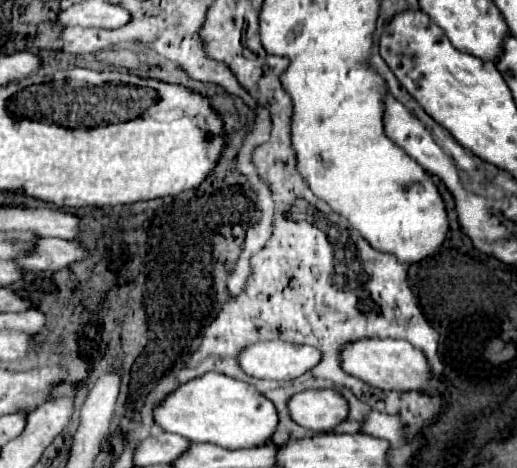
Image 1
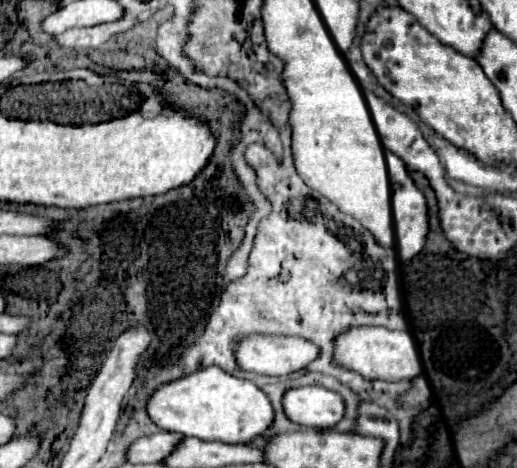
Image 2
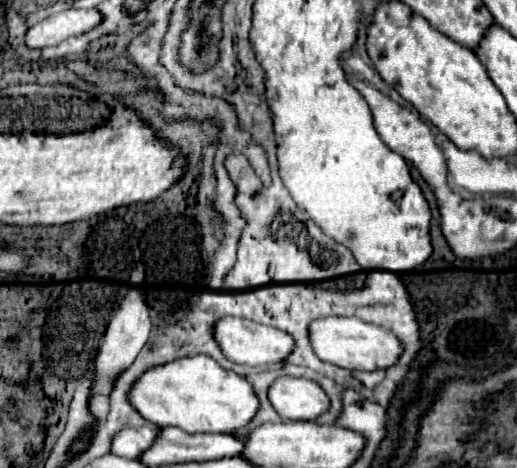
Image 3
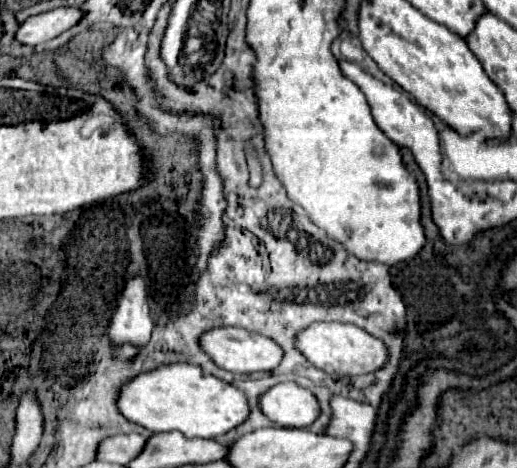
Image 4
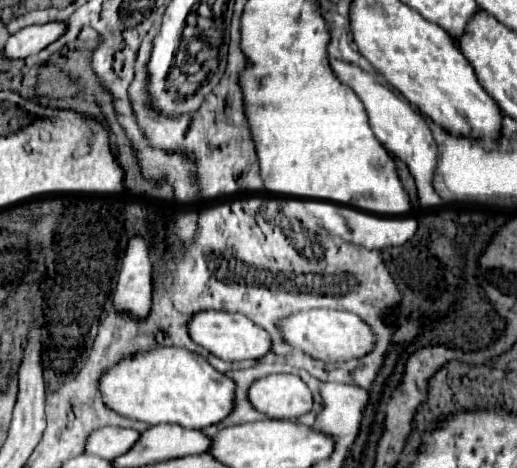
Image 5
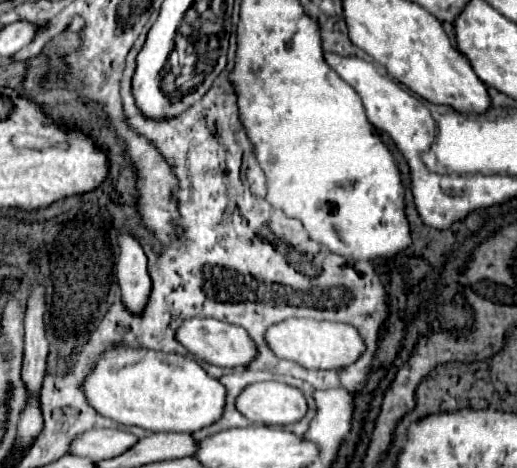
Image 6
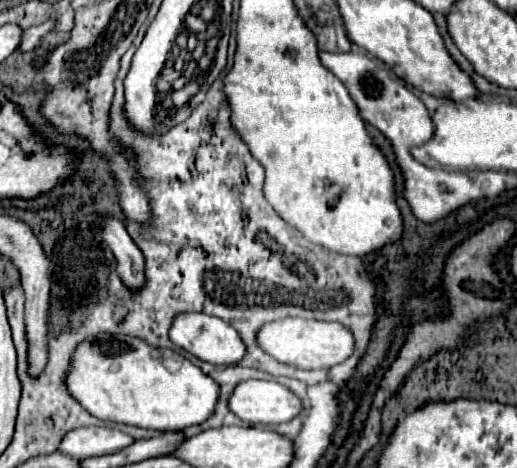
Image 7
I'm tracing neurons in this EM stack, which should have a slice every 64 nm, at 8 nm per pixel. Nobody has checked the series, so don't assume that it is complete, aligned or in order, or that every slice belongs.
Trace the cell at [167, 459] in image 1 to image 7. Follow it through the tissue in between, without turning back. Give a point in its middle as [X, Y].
[83, 442]

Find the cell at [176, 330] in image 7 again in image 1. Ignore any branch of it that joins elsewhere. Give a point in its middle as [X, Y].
[270, 361]

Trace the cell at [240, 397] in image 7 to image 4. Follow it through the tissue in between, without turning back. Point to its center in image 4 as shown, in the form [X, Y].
[288, 405]

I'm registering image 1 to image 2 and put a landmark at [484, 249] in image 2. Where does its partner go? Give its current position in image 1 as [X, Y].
[493, 246]

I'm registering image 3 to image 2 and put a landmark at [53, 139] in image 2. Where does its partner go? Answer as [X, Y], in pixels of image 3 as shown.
[48, 152]

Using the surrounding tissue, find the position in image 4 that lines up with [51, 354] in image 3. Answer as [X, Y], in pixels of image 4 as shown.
[52, 364]

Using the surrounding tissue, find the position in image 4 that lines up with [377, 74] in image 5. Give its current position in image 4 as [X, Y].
[377, 68]

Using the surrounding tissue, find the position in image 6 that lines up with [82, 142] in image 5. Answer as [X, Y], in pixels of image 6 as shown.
[82, 129]

